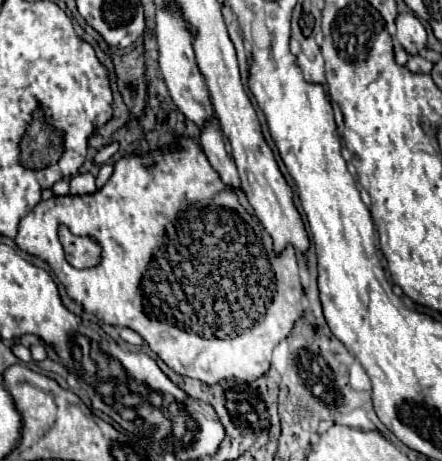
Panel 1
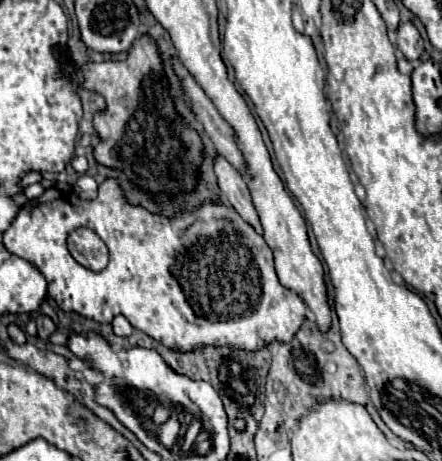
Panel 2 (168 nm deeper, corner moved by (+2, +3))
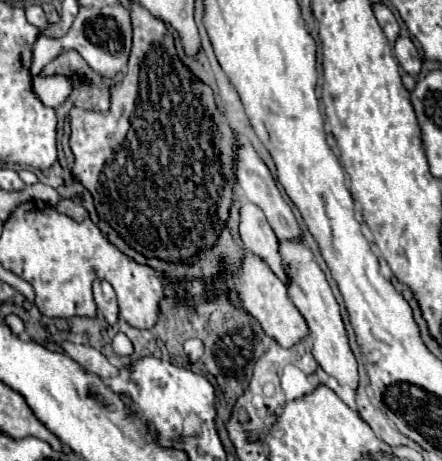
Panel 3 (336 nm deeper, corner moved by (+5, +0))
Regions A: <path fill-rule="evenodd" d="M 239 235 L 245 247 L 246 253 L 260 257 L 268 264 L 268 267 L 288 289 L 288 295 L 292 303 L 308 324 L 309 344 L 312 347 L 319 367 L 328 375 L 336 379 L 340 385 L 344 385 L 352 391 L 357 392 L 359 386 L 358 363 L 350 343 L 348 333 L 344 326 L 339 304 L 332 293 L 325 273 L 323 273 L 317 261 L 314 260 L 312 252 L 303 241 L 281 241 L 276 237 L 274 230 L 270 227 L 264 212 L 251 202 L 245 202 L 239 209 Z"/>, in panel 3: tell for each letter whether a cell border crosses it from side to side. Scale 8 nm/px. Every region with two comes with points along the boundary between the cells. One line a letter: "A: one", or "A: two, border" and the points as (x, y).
A: two, border (281, 241), (279, 243), (279, 253), (285, 273), (289, 277), (287, 285)

